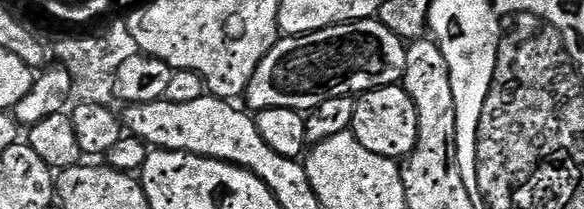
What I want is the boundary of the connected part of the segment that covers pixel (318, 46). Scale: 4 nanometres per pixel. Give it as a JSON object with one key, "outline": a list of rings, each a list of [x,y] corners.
{"outline":[[[376,17],[359,19],[353,23],[339,23],[305,35],[281,37],[270,49],[270,53],[262,57],[258,69],[254,69],[254,77],[250,77],[246,92],[246,100],[248,99],[249,103],[247,106],[256,113],[279,107],[309,113],[331,98],[359,97],[364,92],[379,87],[395,87],[404,78],[407,52],[405,40],[390,33],[390,29],[386,29],[386,25],[382,25]]]}

